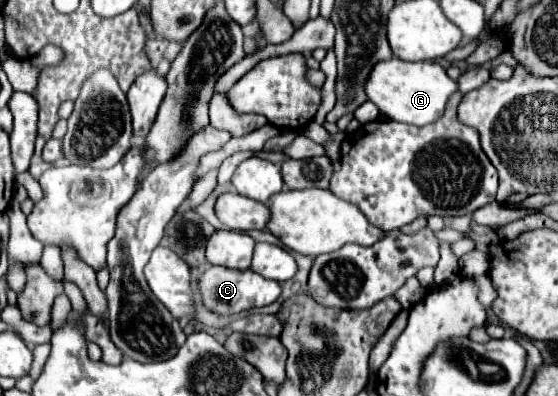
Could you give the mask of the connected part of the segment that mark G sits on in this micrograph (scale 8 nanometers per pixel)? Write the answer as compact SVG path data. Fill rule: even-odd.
M397 57L375 63L365 83L367 99L373 101L383 115L387 115L393 121L411 123L411 125L427 125L439 119L439 115L443 115L445 111L445 103L449 95L455 91L457 91L457 83L449 79L445 69L437 61L409 63Z

